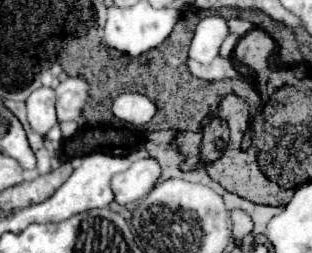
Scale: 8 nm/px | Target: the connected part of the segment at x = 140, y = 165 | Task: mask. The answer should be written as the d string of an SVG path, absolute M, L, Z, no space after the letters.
M148 156L148 158L138 158L132 162L132 166L114 176L112 184L114 184L114 192L118 192L118 204L126 206L128 202L136 202L140 198L144 198L154 184L158 182L162 170L156 158Z

